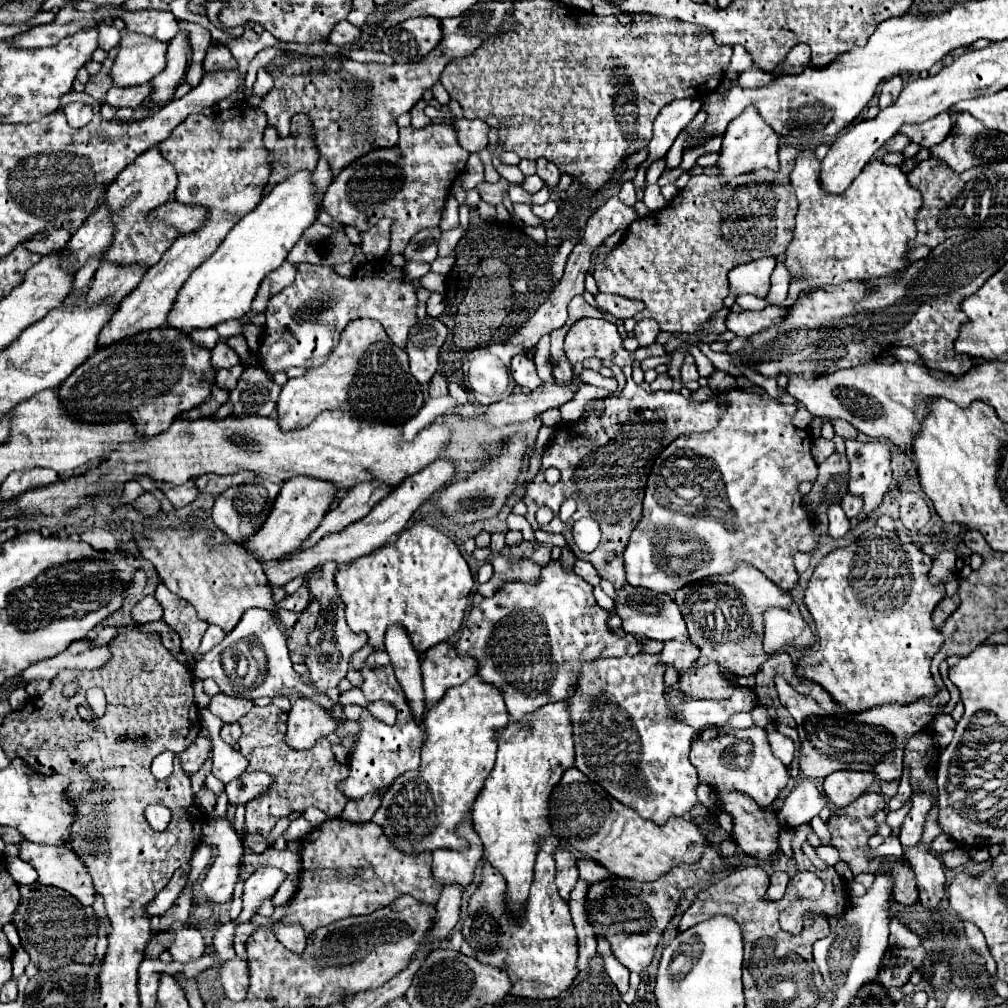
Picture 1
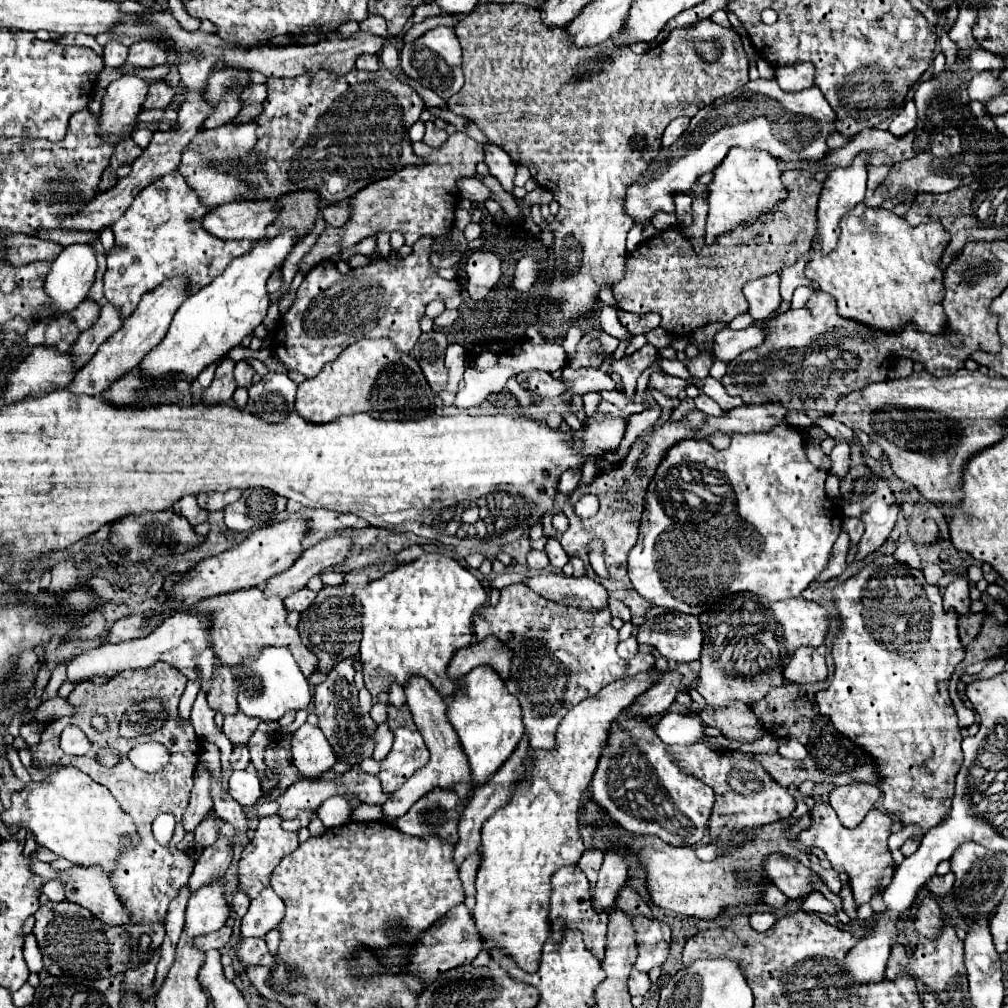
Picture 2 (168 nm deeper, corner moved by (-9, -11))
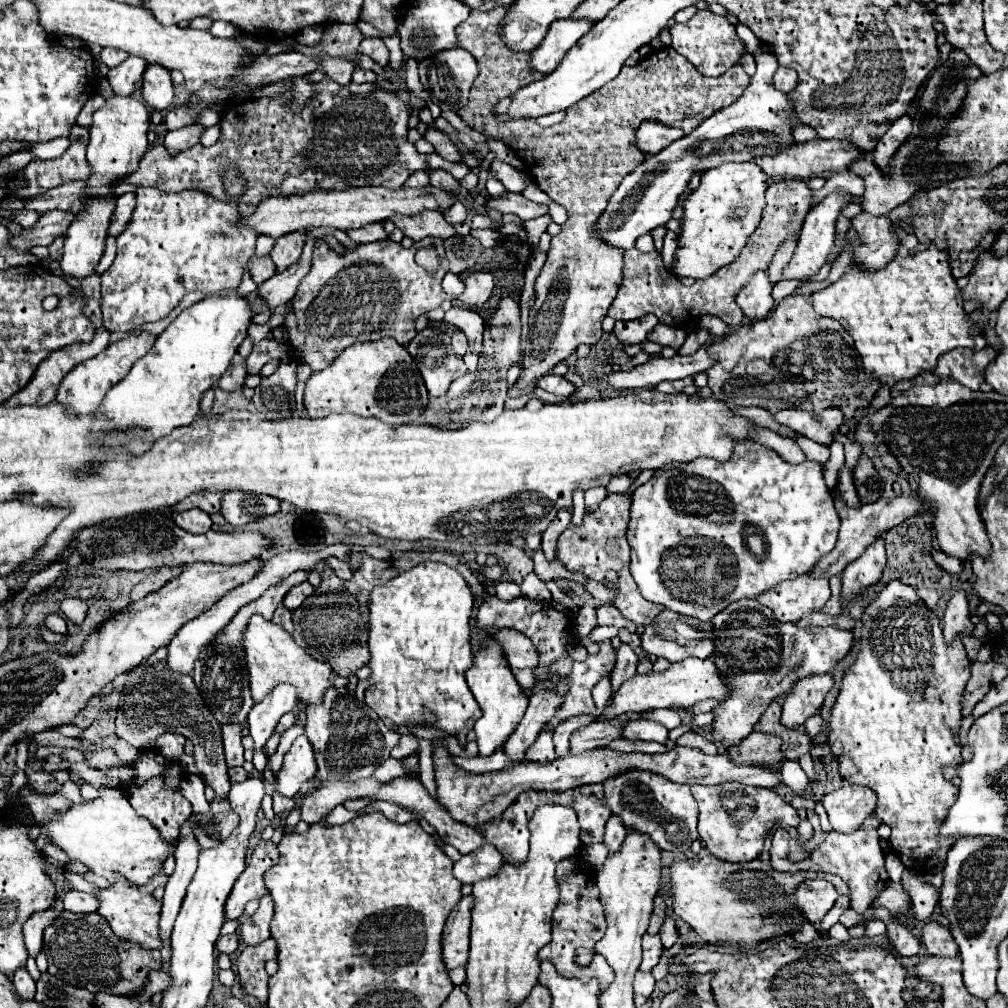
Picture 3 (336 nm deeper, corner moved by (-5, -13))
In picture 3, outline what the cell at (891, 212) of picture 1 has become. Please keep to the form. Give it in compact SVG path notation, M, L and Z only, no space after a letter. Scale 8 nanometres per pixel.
M929 243L927 249L915 251L907 257L895 255L887 263L887 267L877 271L867 271L861 265L851 263L841 279L829 283L821 291L815 291L811 295L811 301L819 315L833 317L847 329L847 333L855 341L865 371L875 373L881 385L891 387L901 379L917 377L921 371L933 371L937 365L937 357L955 347L983 349L987 345L981 331L977 331L973 321L969 321L963 311L963 297L955 283L955 277L951 275L947 251L937 249L935 243Z

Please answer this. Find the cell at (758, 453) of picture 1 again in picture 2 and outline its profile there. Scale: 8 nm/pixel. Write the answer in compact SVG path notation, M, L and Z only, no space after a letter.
M777 425L777 429L771 429L769 433L733 433L731 445L725 451L719 451L711 445L695 445L695 441L679 441L673 447L673 451L669 451L665 455L665 459L659 463L659 467L647 487L647 493L645 493L645 511L643 511L641 527L639 527L639 541L637 541L635 549L631 549L631 553L629 553L629 579L635 587L635 591L655 605L661 605L667 609L677 609L677 611L689 613L689 615L701 615L701 613L709 611L717 603L719 597L741 593L741 591L763 595L771 601L799 597L809 587L809 583L817 577L817 573L821 573L821 569L825 569L833 543L841 533L843 515L839 515L838 511L839 525L835 524L837 506L831 499L827 499L825 479L827 479L827 473L819 471L815 465L811 465L807 461L803 435L789 425Z

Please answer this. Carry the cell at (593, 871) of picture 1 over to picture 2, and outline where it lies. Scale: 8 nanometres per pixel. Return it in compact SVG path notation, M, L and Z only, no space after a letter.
M623 887L617 895L619 899L619 907L625 911L625 913L631 913L631 915L643 915L643 917L649 917L653 919L653 911L651 907L647 905L645 899L639 899L639 893L633 891L631 887Z

